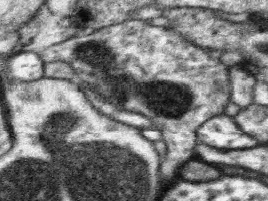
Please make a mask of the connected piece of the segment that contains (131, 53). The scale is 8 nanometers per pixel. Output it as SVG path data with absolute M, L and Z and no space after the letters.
M128 18L118 24L102 27L95 31L78 33L58 44L50 45L39 53L42 61L54 62L61 60L72 68L75 80L88 83L93 91L111 102L115 107L130 112L137 112L149 118L160 131L161 139L165 143L162 161L162 180L170 184L170 180L178 174L178 168L187 164L184 158L196 158L194 148L197 142L197 128L210 117L222 112L225 105L230 104L230 64L222 60L222 56L212 58L207 48L194 44L181 32L174 32L173 28L153 26L142 19Z

